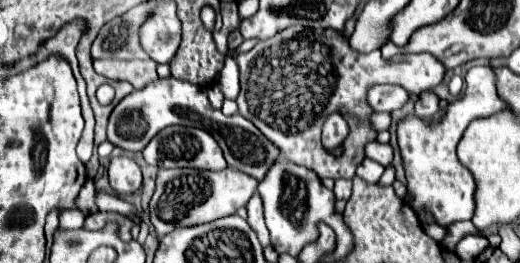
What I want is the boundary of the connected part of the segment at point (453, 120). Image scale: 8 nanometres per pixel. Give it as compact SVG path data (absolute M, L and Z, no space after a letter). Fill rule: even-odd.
M474 66L466 74L464 96L450 102L438 122L422 120L410 114L396 124L398 150L406 172L408 192L412 194L410 206L416 210L416 214L430 212L434 222L440 226L448 226L458 220L470 220L474 216L476 182L472 172L458 160L456 146L472 120L492 116L500 110L504 110L504 104L496 92L494 72L488 66Z

